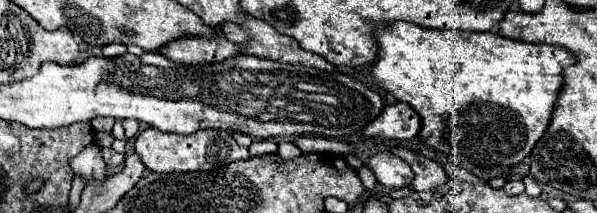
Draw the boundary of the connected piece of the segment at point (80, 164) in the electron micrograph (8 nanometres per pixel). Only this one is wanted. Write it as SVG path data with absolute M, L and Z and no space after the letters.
M93 142L89 148L83 148L77 158L71 160L71 168L75 174L81 174L83 178L105 178L107 166L101 156L101 148Z

